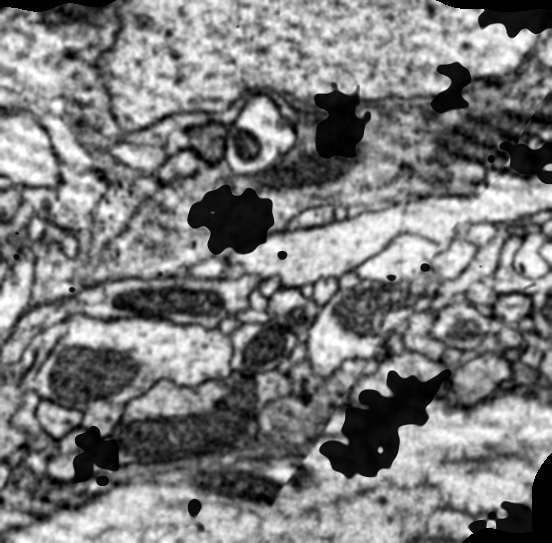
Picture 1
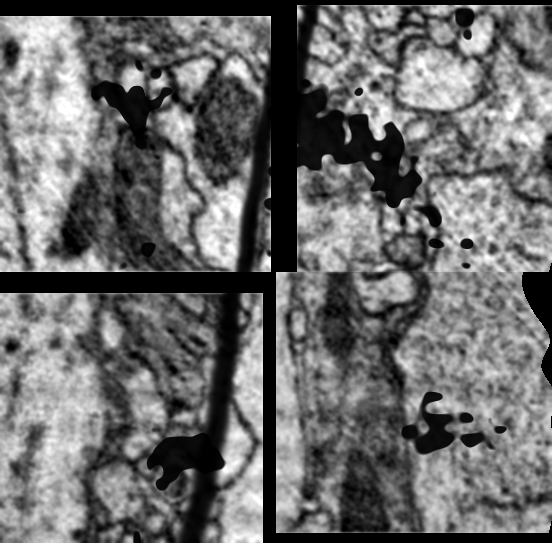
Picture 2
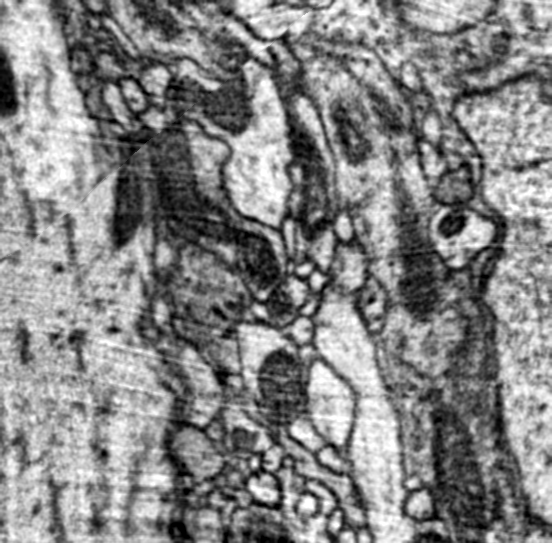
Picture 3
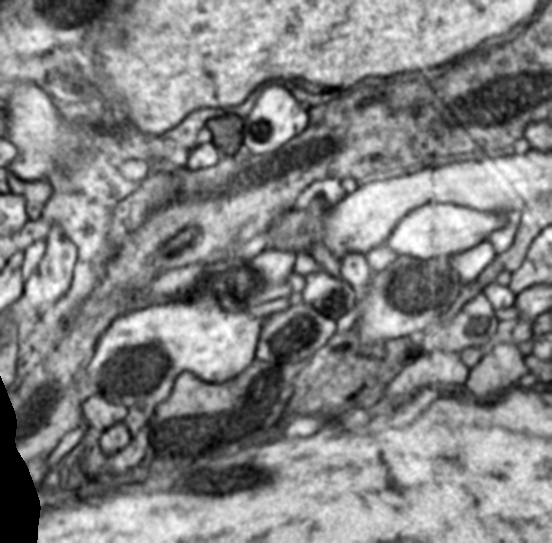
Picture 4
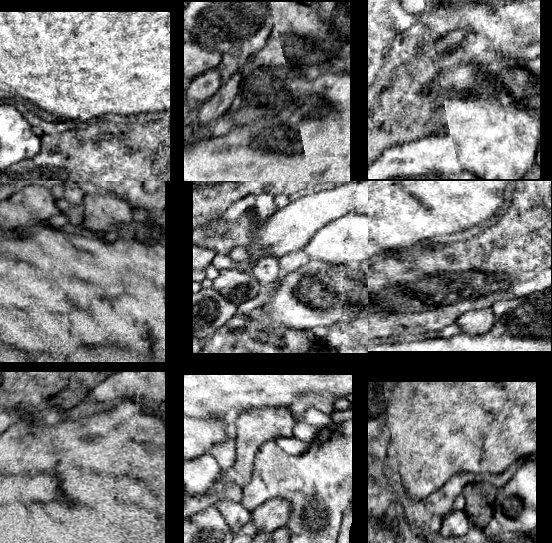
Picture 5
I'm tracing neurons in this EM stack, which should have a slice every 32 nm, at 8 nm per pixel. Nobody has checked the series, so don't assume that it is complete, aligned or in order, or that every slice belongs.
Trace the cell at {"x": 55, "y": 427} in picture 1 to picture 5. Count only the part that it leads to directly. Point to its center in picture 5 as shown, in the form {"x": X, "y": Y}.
{"x": 193, "y": 61}

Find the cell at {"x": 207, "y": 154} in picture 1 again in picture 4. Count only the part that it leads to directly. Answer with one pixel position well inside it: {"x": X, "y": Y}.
{"x": 227, "y": 130}

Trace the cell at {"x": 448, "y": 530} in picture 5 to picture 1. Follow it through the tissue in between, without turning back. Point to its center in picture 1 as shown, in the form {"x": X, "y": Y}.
{"x": 182, "y": 166}

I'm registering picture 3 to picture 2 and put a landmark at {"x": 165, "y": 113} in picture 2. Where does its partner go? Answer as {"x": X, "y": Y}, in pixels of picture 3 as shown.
{"x": 144, "y": 113}

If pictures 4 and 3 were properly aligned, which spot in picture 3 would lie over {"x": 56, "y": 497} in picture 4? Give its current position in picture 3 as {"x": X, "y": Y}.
{"x": 77, "y": 23}

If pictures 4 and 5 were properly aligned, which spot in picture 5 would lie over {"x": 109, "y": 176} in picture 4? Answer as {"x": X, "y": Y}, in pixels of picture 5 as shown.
{"x": 392, "y": 10}

